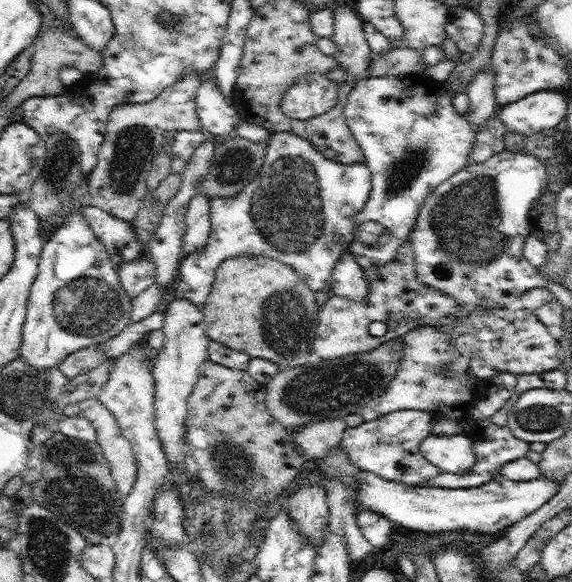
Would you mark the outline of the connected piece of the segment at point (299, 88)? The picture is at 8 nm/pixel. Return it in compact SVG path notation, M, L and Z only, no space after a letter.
M319 73L307 74L289 86L282 101L282 112L295 120L323 115L336 106L337 85Z

